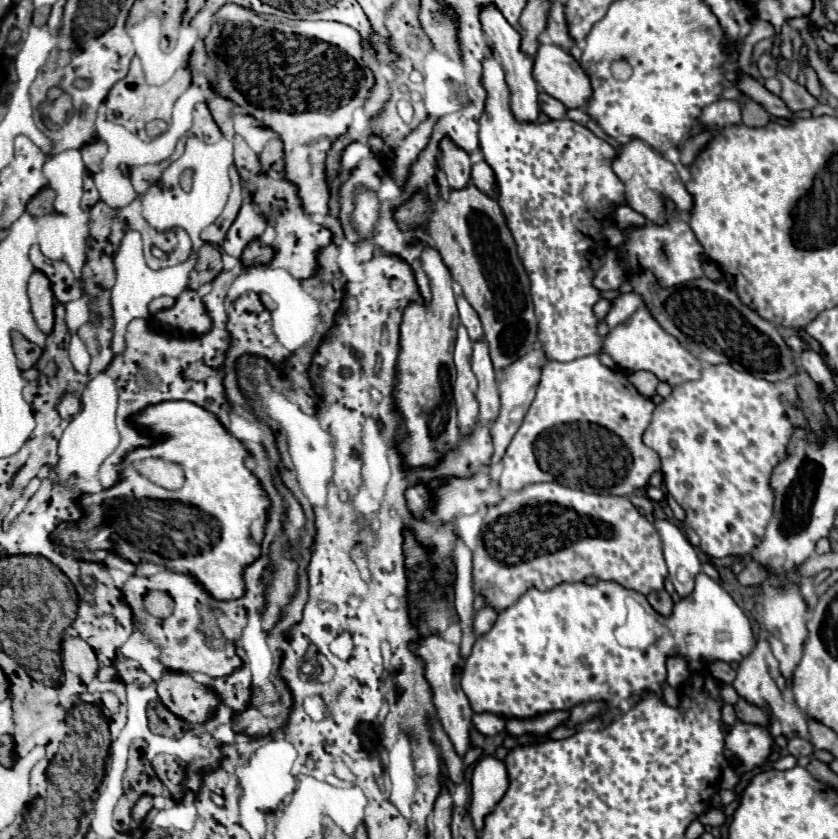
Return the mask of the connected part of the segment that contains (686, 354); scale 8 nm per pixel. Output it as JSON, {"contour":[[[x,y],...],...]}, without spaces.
{"contour":[[[640,305],[628,323],[610,329],[604,337],[604,353],[608,353],[618,367],[628,371],[650,371],[658,377],[658,381],[668,383],[670,387],[698,379],[702,373],[702,363],[686,347],[682,347],[676,337],[660,327],[646,305]]]}

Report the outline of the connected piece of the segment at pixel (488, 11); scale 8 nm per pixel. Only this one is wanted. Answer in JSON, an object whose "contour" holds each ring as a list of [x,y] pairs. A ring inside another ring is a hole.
{"contour":[[[484,7],[484,11],[480,13],[482,19],[482,27],[484,33],[488,35],[490,43],[494,43],[494,51],[500,53],[500,61],[502,67],[506,71],[506,79],[508,79],[508,87],[512,91],[512,111],[516,111],[518,119],[524,121],[536,121],[538,113],[540,113],[540,105],[538,105],[538,95],[540,95],[540,87],[536,83],[536,79],[532,77],[532,67],[534,67],[534,59],[528,57],[522,49],[520,49],[520,33],[500,15],[500,11],[496,11],[494,7]]]}

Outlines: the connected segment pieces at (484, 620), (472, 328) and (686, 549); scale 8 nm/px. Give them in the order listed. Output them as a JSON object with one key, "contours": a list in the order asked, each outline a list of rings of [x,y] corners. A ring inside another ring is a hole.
{"contours":[[[[484,605],[476,613],[476,619],[474,619],[474,631],[476,631],[476,635],[484,635],[492,627],[492,623],[496,621],[496,617],[498,617],[498,611],[494,607],[490,607],[490,605]]],[[[464,297],[458,299],[458,311],[460,311],[460,323],[468,329],[470,339],[480,341],[482,339],[482,323],[480,323],[476,311],[470,307],[470,303]]],[[[656,521],[656,527],[662,537],[670,581],[680,599],[684,599],[694,591],[696,575],[702,571],[700,559],[686,535],[672,521]]]]}

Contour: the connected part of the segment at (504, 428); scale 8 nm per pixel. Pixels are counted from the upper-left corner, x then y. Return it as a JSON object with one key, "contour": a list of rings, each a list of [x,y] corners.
{"contour":[[[540,349],[530,351],[528,355],[524,355],[524,359],[516,359],[516,363],[512,363],[512,367],[508,367],[508,371],[504,371],[504,379],[498,379],[498,389],[500,389],[500,415],[496,419],[496,423],[492,423],[490,433],[494,439],[494,457],[492,463],[498,463],[508,447],[508,443],[512,441],[512,435],[520,429],[520,423],[532,403],[532,395],[536,393],[536,383],[540,379],[540,367],[546,363],[544,355],[540,355]]]}

